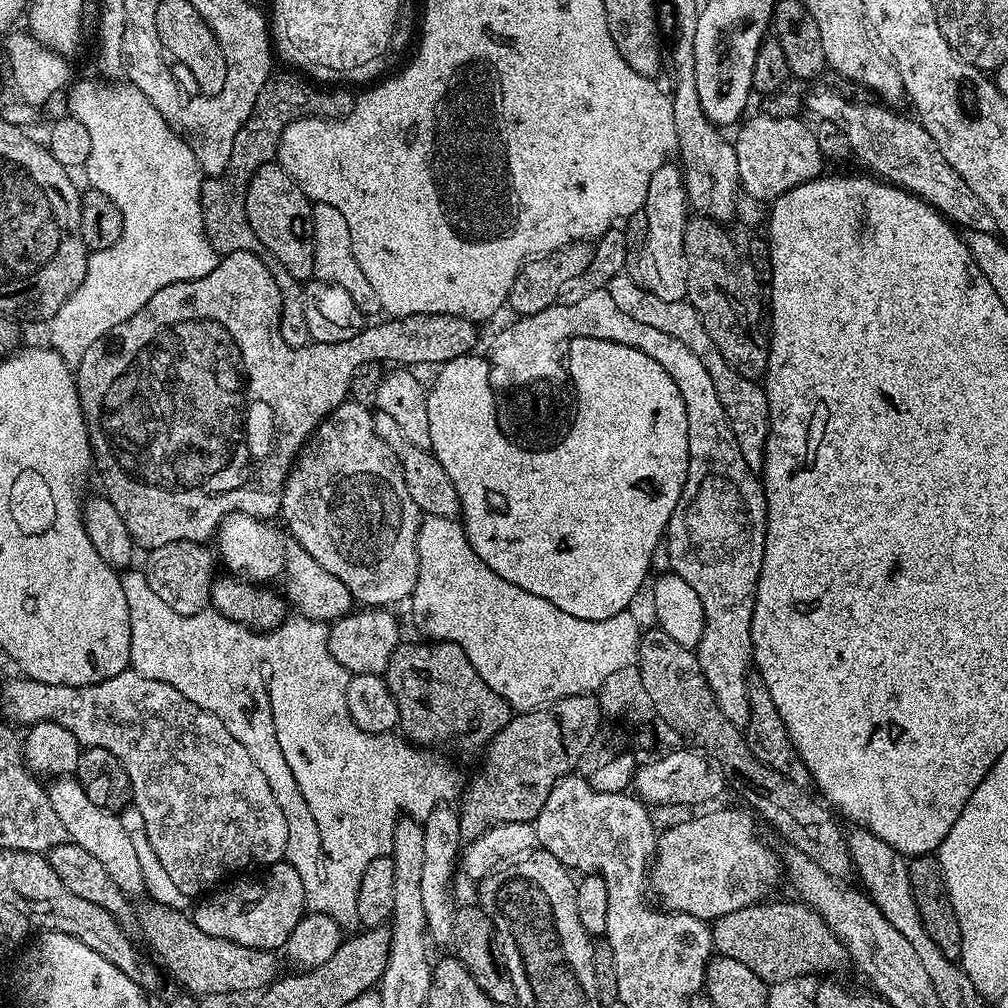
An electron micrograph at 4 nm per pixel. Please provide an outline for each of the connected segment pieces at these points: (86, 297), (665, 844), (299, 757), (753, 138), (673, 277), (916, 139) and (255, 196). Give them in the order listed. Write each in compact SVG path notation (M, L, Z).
M76 80L67 91L67 113L71 119L82 122L89 131L90 153L84 167L89 187L102 191L122 211L123 230L118 242L89 255L82 286L78 286L78 290L74 290L74 294L62 302L62 310L58 310L47 325L47 343L70 366L80 364L82 354L86 354L86 350L90 350L98 338L146 306L144 288L140 288L140 268L128 268L128 264L200 264L204 248L211 245L205 238L201 210L204 175L189 144L171 130L167 117L161 114L159 105L146 98L143 87L123 80L100 80Z
M743 807L715 808L701 811L704 812L701 816L684 820L665 832L663 829L657 835L656 854L650 868L651 891L654 896L656 892L657 898L661 900L659 903L667 911L685 912L705 922L716 920L734 910L742 910L751 904L759 904L779 886L780 880L782 884L781 857L778 852L776 856L775 850L766 841L756 837L753 817Z
M128 570L120 576L122 594L126 594L126 606L130 610L131 671L142 674L142 678L154 678L154 682L166 682L166 686L174 686L174 690L178 690L182 698L186 698L202 710L215 714L222 722L222 726L226 726L226 730L230 730L230 734L234 734L234 738L238 738L238 742L246 746L246 754L250 754L250 758L254 758L255 764L258 765L258 770L266 774L266 782L270 782L270 790L274 790L274 798L278 806L282 806L282 814L286 818L288 827L288 841L284 855L287 863L292 864L294 870L298 870L298 878L302 878L307 911L334 918L334 922L338 922L338 926L344 929L345 933L355 933L361 927L358 918L358 886L362 882L362 874L366 874L366 866L370 866L374 858L389 855L386 850L386 794L390 794L390 784L394 784L394 780L408 780L410 772L414 770L422 772L420 770L421 749L399 735L396 737L396 734L375 736L369 732L363 732L353 722L350 718L350 710L346 706L346 686L350 674L345 668L338 666L334 654L330 654L329 625L325 621L311 620L296 614L278 625L273 632L254 632L238 622L230 622L230 618L211 610L195 612L193 616L183 616L170 610L170 606L166 606L166 602L162 602L162 598L158 598L158 594L150 590L150 582L143 571L136 571Z
M763 114L751 116L739 125L740 133L734 136L740 186L751 199L757 202L771 202L782 193L816 179L825 171L826 157L821 148L821 141L816 132L812 133L803 124L802 119L771 118Z
M669 162L654 170L654 178L650 180L650 190L642 210L648 219L648 229L646 246L638 265L639 279L644 287L658 294L658 298L663 298L665 302L683 300L687 297L687 264L681 244L687 230L690 205L684 190L683 171L675 163Z
M831 87L824 88L821 92L809 91L806 108L825 125L839 125L849 139L851 155L857 156L877 177L896 185L897 188L913 192L961 229L973 232L996 232L996 223L990 210L982 206L978 194L974 194L970 186L966 186L958 170L954 170L954 166L950 166L950 162L942 158L938 150L938 142L934 142L934 138L926 134L919 120L911 115L899 116L896 110L880 102L856 104L854 101L844 101L842 94Z
M279 162L262 165L249 180L245 198L246 218L249 226L254 230L261 249L269 257L276 256L275 263L285 268L295 280L301 282L313 279L312 206L313 201L309 200L307 194L296 185L294 178L286 174L286 170Z

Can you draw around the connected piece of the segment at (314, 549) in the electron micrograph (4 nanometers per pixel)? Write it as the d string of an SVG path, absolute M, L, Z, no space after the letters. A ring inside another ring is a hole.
M349 398L339 404L312 431L312 437L301 448L300 455L297 456L295 464L292 465L292 471L288 474L288 481L284 483L284 497L280 503L280 511L282 520L285 520L283 523L286 525L287 531L291 532L293 538L304 547L306 554L310 554L310 558L314 558L314 562L318 562L318 566L322 566L322 570L330 570L330 574L334 574L334 578L338 578L351 590L353 601L360 603L361 600L364 603L361 605L364 606L392 606L388 604L396 604L399 600L407 601L411 597L418 578L418 530L422 513L414 502L414 498L410 498L410 490L406 490L400 461L392 453L392 447L386 442L382 442L382 438L378 438L378 434L374 430L372 412L366 406Z

